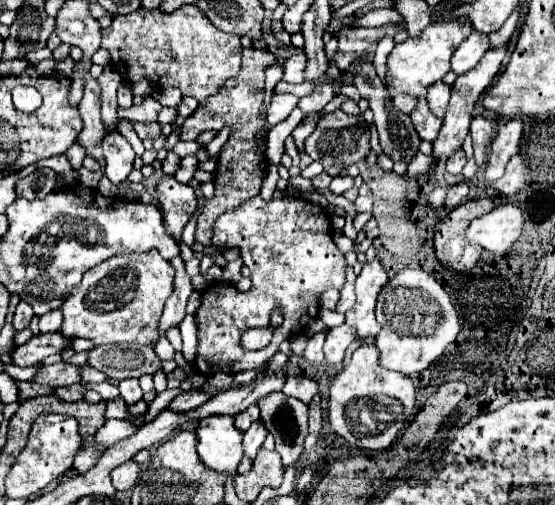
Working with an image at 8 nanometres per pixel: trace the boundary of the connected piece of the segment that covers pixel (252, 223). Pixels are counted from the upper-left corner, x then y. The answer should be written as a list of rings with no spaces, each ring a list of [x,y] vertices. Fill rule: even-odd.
[[[259,195],[255,199],[249,199],[247,203],[243,203],[243,207],[223,213],[217,219],[215,233],[213,233],[213,245],[223,245],[223,243],[227,247],[241,249],[241,259],[251,269],[253,287],[247,293],[239,293],[231,283],[213,283],[203,291],[201,307],[195,313],[197,321],[199,321],[199,351],[197,351],[197,359],[195,359],[195,369],[203,375],[211,375],[217,371],[235,375],[239,371],[247,371],[247,369],[255,369],[255,367],[263,365],[269,357],[273,357],[277,353],[279,343],[283,343],[297,331],[303,331],[303,327],[301,327],[303,319],[309,321],[309,319],[317,317],[321,293],[327,291],[329,287],[341,289],[345,283],[347,263],[345,263],[343,253],[335,247],[335,243],[331,239],[331,219],[321,205],[311,203],[307,199],[289,197],[289,195],[281,197],[281,199],[271,199],[271,201],[263,201]],[[277,303],[285,311],[285,321],[281,323],[281,327],[273,329],[271,345],[257,349],[257,351],[243,349],[241,347],[243,333],[253,327],[267,329],[269,327],[269,309],[273,309]]]

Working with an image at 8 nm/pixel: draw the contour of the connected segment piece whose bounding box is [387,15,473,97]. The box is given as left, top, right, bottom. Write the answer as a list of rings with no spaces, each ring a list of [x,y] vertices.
[[[467,15],[445,21],[445,23],[431,23],[419,39],[407,39],[401,45],[395,45],[387,59],[387,85],[391,89],[391,95],[397,93],[409,93],[411,97],[423,97],[427,93],[427,87],[431,83],[441,81],[451,71],[451,55],[455,49],[473,33],[471,19]]]

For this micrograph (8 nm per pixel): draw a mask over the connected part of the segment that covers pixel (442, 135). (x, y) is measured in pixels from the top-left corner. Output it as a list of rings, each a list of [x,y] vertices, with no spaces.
[[[503,47],[503,49],[489,49],[483,55],[483,59],[479,61],[477,67],[473,67],[471,71],[467,71],[461,77],[457,77],[457,81],[453,83],[453,87],[451,87],[451,101],[449,101],[449,107],[447,107],[447,115],[443,119],[443,127],[439,131],[439,137],[433,141],[433,163],[435,165],[447,161],[457,149],[461,149],[463,139],[469,133],[469,123],[473,119],[475,103],[481,97],[481,93],[491,85],[491,81],[497,75],[497,71],[501,69],[501,63],[503,63],[505,53],[507,53],[507,47]]]

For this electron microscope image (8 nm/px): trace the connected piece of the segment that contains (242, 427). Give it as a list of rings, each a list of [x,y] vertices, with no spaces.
[[[251,405],[249,409],[245,409],[245,411],[241,411],[241,413],[235,415],[235,427],[241,433],[245,433],[257,419],[259,419],[259,409],[255,405]]]

